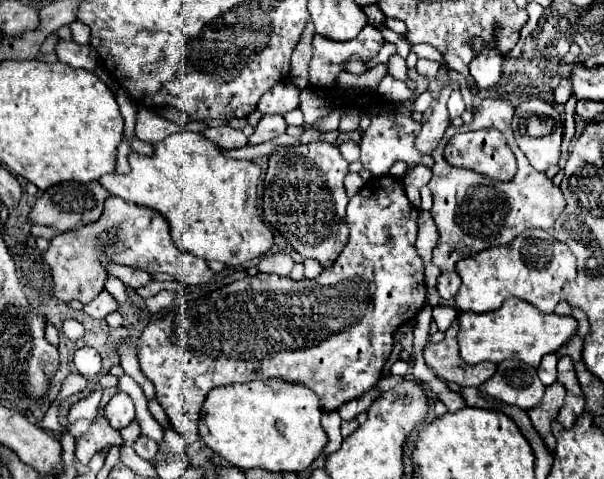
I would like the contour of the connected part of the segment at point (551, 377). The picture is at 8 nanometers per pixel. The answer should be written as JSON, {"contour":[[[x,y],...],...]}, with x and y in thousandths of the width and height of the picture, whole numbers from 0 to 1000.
{"contour":[[[907,739],[897,747],[897,760],[891,764],[891,785],[901,806],[921,797],[921,756],[924,756],[921,739]]]}

